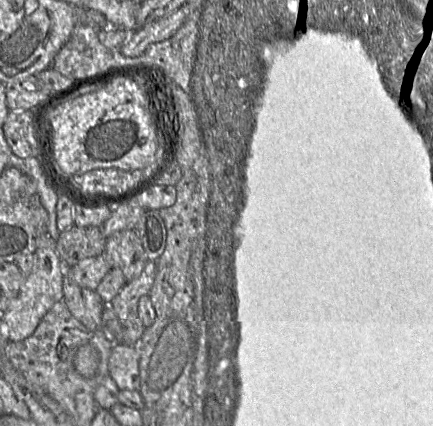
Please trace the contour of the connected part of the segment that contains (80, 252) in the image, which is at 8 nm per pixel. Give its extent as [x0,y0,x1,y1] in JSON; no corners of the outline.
[56,225,105,267]

